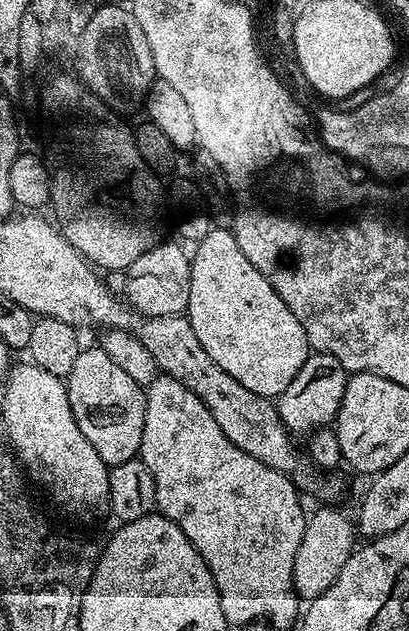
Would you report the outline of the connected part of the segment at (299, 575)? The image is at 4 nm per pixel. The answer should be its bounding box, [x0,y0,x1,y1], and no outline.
[293,506,357,602]

